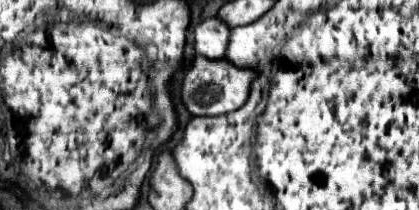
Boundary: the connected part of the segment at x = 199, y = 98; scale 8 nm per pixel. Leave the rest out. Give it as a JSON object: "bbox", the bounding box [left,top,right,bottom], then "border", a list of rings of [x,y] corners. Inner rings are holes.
{"bbox":[180,56,256,116],"border":[[[196,56],[192,64],[184,70],[184,78],[180,84],[180,98],[184,108],[192,116],[218,116],[238,110],[250,92],[250,82],[256,78],[252,70],[242,70],[230,64],[228,60],[210,60],[204,56]]]}

